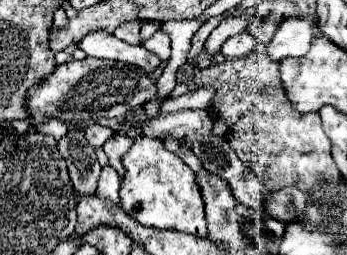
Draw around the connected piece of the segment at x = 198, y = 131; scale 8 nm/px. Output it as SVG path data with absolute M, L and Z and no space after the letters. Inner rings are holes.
M179 110L179 112L159 112L157 116L153 118L147 118L141 126L139 126L141 134L145 136L155 136L155 138L161 138L161 140L167 140L167 138L173 138L177 140L179 144L187 144L187 148L201 160L203 168L215 176L219 176L223 182L229 184L229 188L233 190L233 196L237 198L237 202L249 206L251 210L257 210L257 212L265 212L263 208L263 198L267 194L267 188L265 184L261 184L261 180L245 166L245 162L241 162L229 140L225 136L215 136L213 134L213 120L209 118L207 110Z

